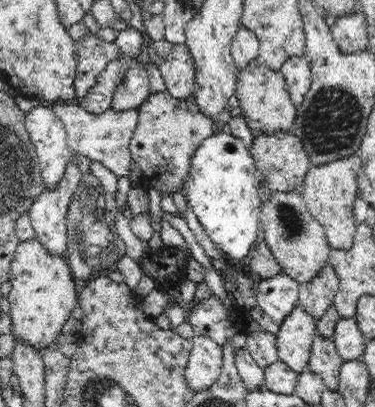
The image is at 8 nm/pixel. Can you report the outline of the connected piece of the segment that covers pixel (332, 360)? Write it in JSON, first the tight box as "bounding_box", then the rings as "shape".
{"bounding_box":[307,334,344,391],"shape":[[[316,334],[313,337],[309,353],[310,359],[307,369],[322,378],[327,390],[339,391],[340,381],[338,373],[344,360],[339,356],[334,341]]]}

